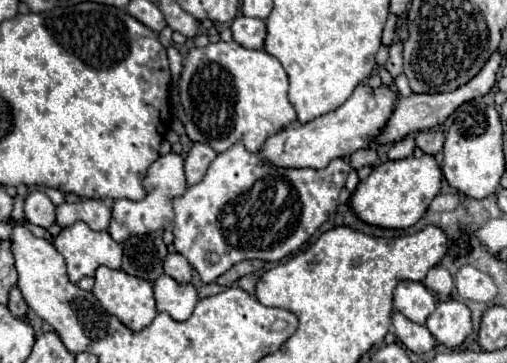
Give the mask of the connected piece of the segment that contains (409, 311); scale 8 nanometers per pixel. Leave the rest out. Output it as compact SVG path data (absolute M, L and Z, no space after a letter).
M402 280L394 290L394 308L416 324L424 324L436 308L436 298L422 282Z

